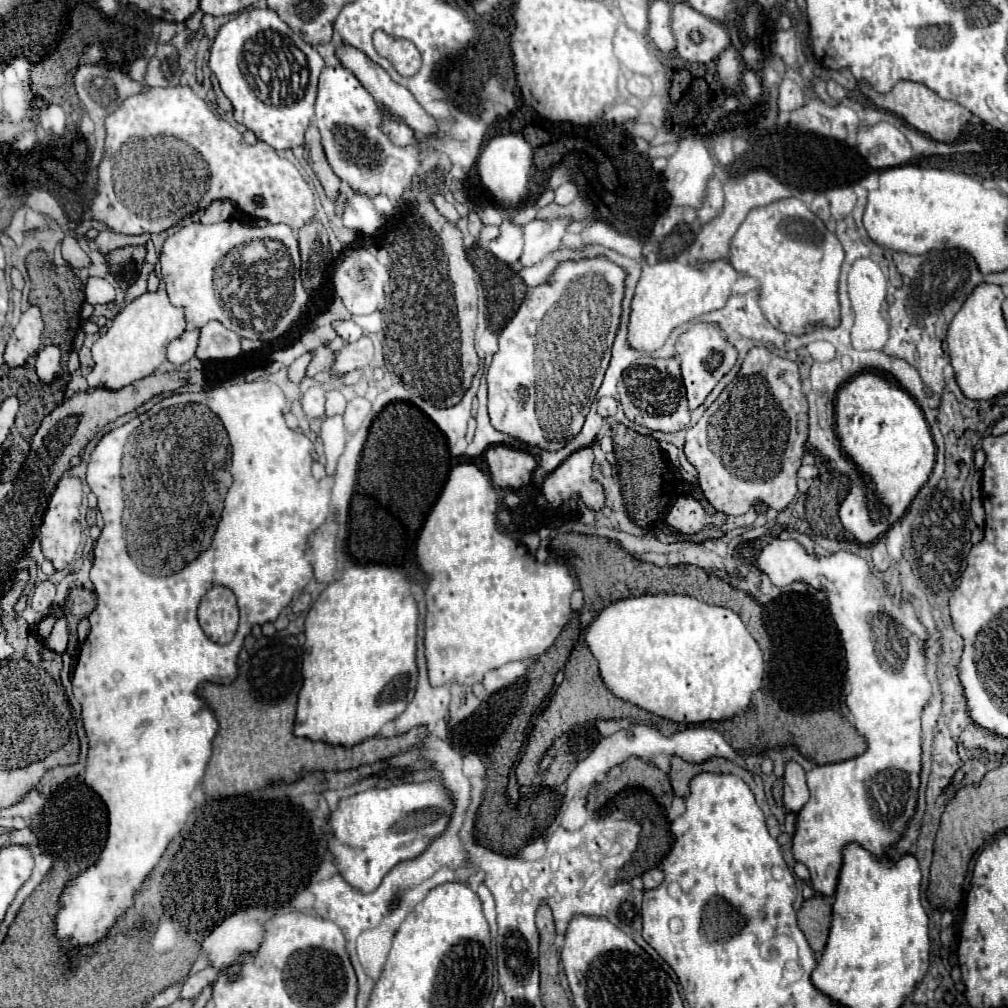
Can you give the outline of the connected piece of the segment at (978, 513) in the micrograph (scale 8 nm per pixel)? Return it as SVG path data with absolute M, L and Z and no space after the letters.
M973 498L973 500L971 500L971 516L973 516L975 524L977 524L979 528L983 528L985 512L983 512L983 504L981 504L981 500L979 500L979 498Z

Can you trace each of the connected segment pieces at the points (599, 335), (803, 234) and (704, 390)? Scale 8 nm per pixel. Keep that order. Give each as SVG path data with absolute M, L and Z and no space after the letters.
M605 258L563 262L551 280L527 292L513 320L499 334L499 352L487 370L489 418L495 430L541 450L561 450L581 432L595 392L599 390L617 334L625 272Z
M785 198L749 212L731 242L731 266L759 280L759 308L785 334L801 336L809 326L839 326L839 272L845 252L837 236L799 200Z
M695 324L685 334L681 334L677 342L677 360L681 364L683 382L687 388L689 410L695 410L705 402L705 398L715 388L715 384L733 368L737 360L737 350L729 344L729 340L721 336L717 324Z

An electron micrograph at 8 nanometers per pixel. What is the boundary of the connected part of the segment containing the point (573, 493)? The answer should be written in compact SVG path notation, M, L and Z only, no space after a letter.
M591 448L577 450L571 454L555 472L551 472L541 488L543 498L551 508L577 498L589 510L601 510L605 506L605 490L593 478L595 454Z

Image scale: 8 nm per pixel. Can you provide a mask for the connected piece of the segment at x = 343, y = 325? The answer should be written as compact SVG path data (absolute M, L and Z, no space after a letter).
M349 320L349 322L335 322L335 330L347 342L355 342L355 340L359 340L363 336L363 330L353 320Z

